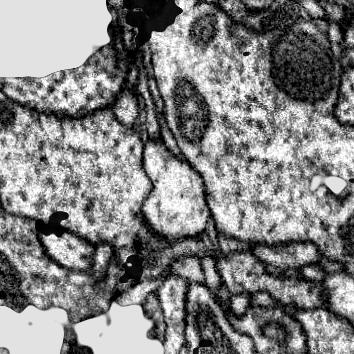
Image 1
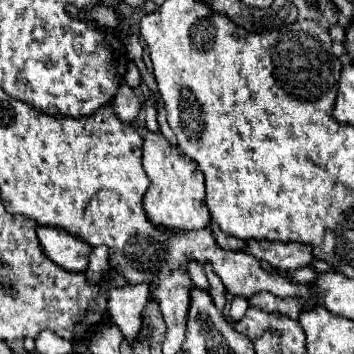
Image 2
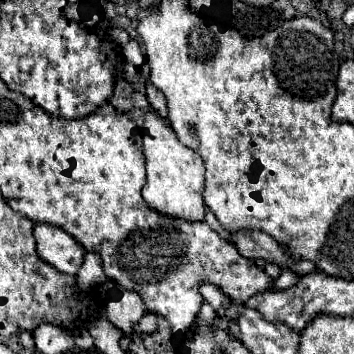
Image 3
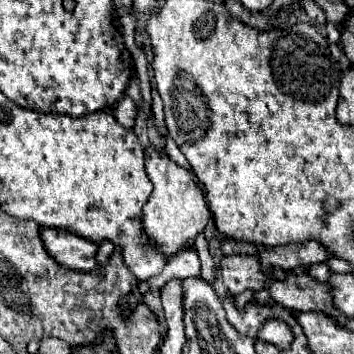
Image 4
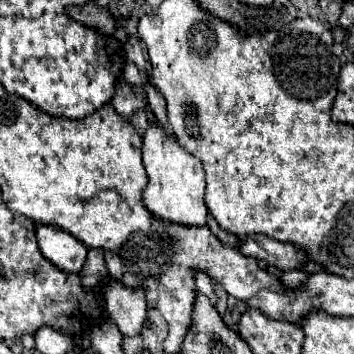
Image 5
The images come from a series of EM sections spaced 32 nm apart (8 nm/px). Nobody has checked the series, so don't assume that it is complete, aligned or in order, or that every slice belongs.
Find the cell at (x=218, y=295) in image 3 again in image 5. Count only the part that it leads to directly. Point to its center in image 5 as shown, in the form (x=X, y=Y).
(x=204, y=286)

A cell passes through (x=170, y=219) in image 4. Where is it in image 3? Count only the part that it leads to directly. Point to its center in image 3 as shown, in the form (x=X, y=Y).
(x=175, y=175)

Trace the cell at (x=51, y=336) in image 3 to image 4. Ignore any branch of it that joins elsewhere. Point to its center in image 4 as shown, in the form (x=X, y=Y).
(x=56, y=351)

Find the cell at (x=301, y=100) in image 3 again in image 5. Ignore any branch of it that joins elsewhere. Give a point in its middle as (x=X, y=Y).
(x=259, y=115)

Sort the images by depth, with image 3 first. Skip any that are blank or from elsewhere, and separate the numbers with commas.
3, 5, 2, 1, 4

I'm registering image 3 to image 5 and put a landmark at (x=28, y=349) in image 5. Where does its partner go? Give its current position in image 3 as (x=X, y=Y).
(x=28, y=349)

